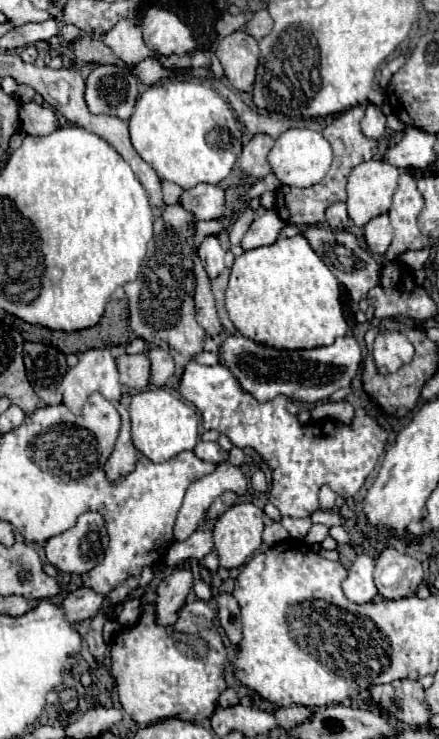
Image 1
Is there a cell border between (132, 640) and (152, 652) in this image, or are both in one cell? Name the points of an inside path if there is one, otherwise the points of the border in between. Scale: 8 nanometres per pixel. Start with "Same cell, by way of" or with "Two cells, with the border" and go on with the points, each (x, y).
Same cell, by way of (135, 647)

